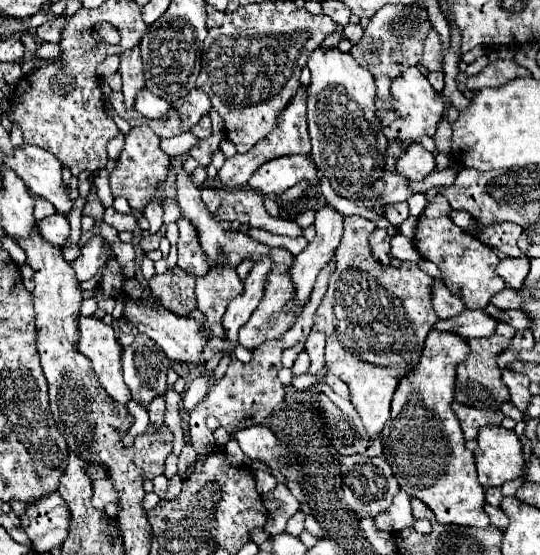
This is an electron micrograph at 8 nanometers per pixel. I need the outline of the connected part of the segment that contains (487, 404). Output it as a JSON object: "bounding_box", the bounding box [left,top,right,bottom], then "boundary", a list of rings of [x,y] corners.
{"bounding_box":[456,323,514,409],"boundary":[[[498,323],[496,331],[486,339],[468,339],[470,355],[466,361],[458,365],[458,377],[456,377],[456,401],[462,405],[478,407],[478,409],[500,409],[504,401],[510,401],[510,393],[506,391],[506,385],[500,377],[500,367],[496,365],[496,357],[510,345],[510,339],[514,337],[514,329],[508,323]]]}

